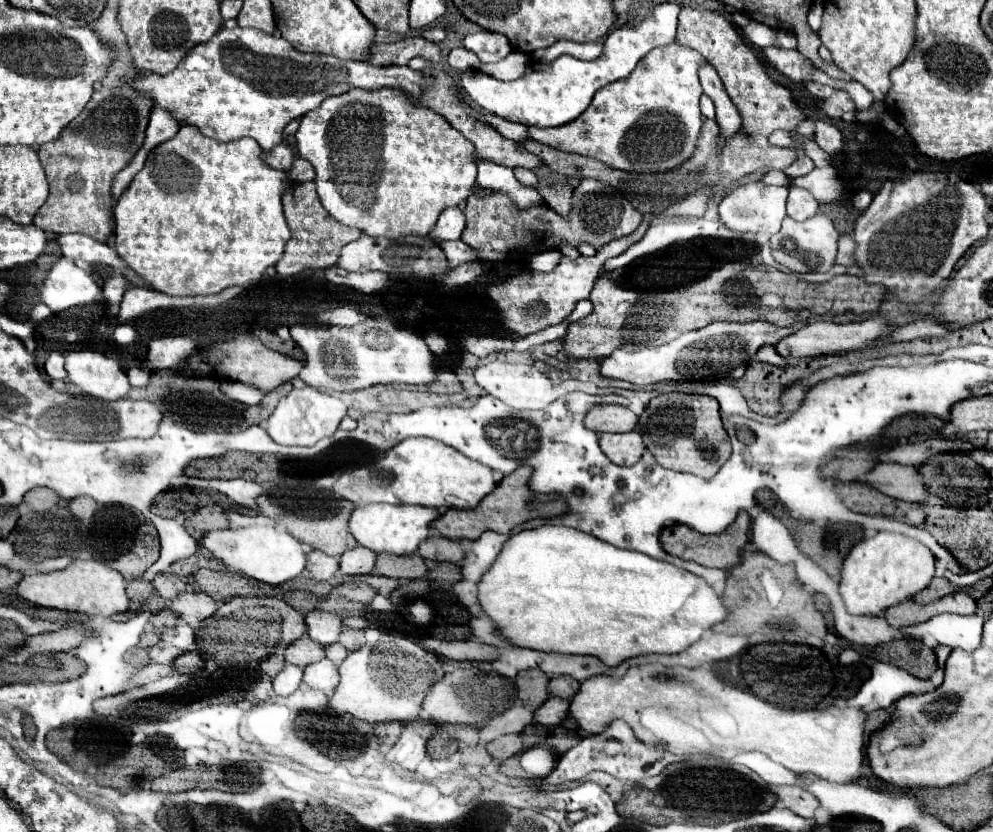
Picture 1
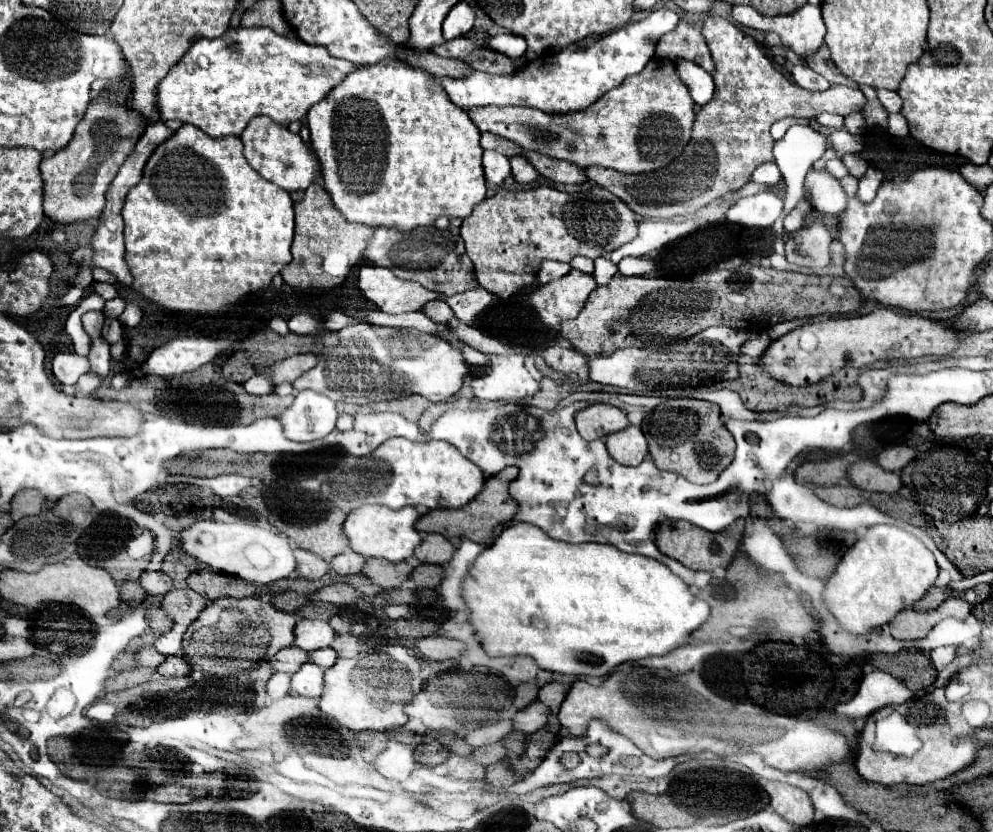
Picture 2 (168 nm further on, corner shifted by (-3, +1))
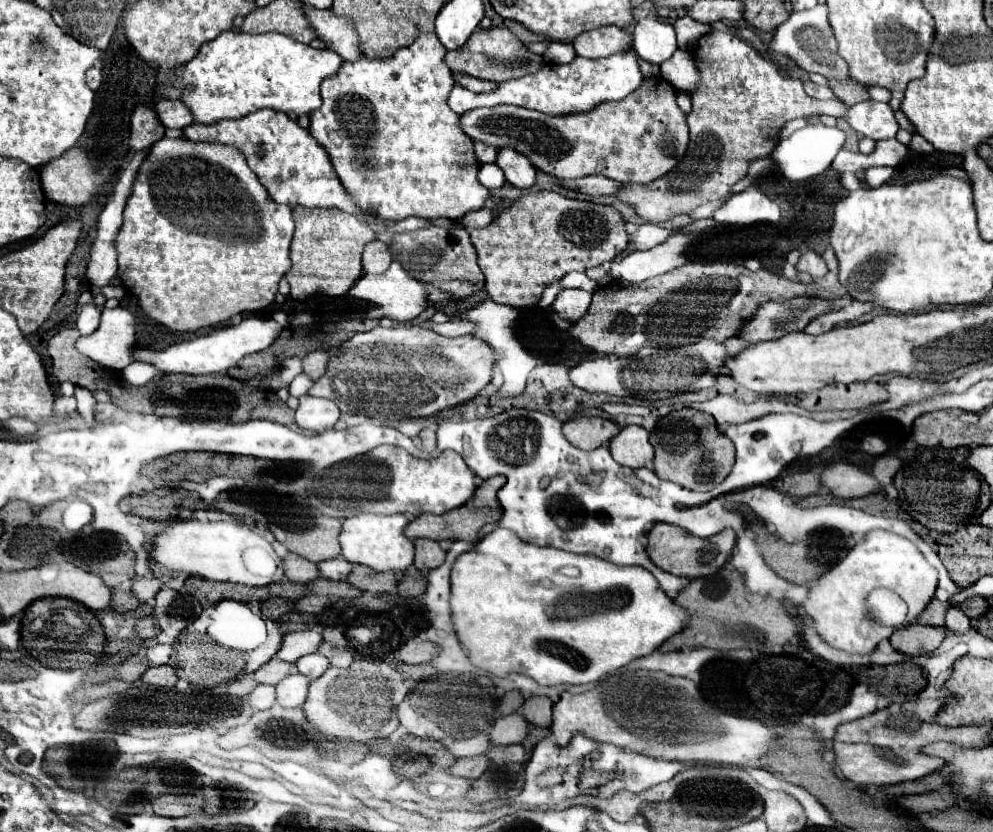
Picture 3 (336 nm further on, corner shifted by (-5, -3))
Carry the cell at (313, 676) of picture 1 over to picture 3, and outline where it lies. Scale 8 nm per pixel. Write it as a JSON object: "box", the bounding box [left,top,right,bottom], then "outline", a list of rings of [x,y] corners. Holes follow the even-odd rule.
{"box":[277,675,311,707],"outline":[[[289,675],[277,685],[277,703],[283,707],[301,707],[307,699],[309,683],[311,679],[307,675]]]}

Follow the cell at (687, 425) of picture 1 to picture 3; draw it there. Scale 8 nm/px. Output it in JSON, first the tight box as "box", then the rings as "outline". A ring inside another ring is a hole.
{"box":[649,407,735,491],"outline":[[[685,407],[661,417],[649,435],[655,449],[655,473],[659,479],[673,481],[691,491],[717,487],[733,469],[735,445],[715,425],[713,415]]]}

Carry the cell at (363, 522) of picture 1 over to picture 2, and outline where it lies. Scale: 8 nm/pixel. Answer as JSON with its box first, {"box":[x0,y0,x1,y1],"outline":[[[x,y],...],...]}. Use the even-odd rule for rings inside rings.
{"box":[343,505,421,563],"outline":[[[363,505],[359,509],[353,509],[347,515],[343,529],[345,529],[345,535],[349,539],[349,547],[353,551],[357,551],[359,555],[399,563],[399,561],[409,559],[413,555],[417,543],[421,543],[421,535],[413,527],[419,517],[421,515],[417,513],[415,507],[403,507],[399,511],[393,511],[393,509],[383,507],[383,505]]]}

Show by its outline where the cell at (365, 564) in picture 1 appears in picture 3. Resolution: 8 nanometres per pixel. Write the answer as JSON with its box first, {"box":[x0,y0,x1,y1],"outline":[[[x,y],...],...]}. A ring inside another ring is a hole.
{"box":[319,557,353,581],"outline":[[[335,557],[335,559],[327,559],[319,563],[319,571],[323,577],[327,579],[335,579],[335,581],[345,581],[349,577],[349,573],[353,571],[353,563],[349,563],[343,557]]]}

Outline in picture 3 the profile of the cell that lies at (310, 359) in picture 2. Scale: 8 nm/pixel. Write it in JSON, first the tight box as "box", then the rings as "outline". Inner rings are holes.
{"box":[303,351,329,381],"outline":[[[313,351],[303,359],[303,373],[309,375],[313,381],[317,381],[325,373],[327,361],[329,361],[329,355],[325,351]]]}

